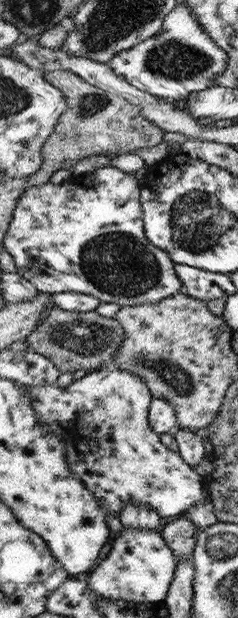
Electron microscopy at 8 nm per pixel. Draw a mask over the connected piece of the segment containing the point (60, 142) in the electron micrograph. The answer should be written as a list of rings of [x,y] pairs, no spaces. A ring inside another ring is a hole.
[[[53,70],[47,73],[47,77],[54,86],[68,95],[71,106],[60,119],[56,132],[44,148],[43,168],[30,178],[30,183],[24,186],[25,192],[48,184],[54,174],[64,168],[66,160],[135,154],[139,149],[152,148],[164,142],[166,130],[147,117],[143,106],[92,84],[71,70]]]

